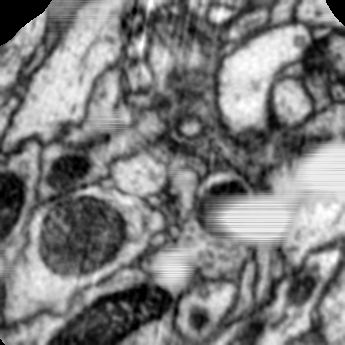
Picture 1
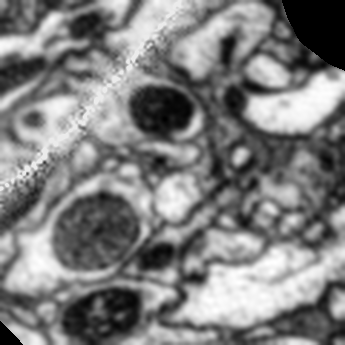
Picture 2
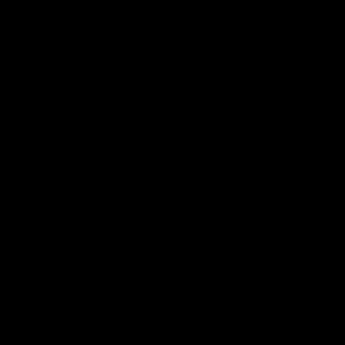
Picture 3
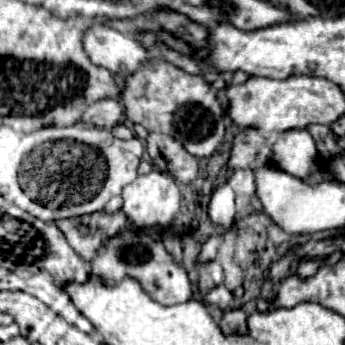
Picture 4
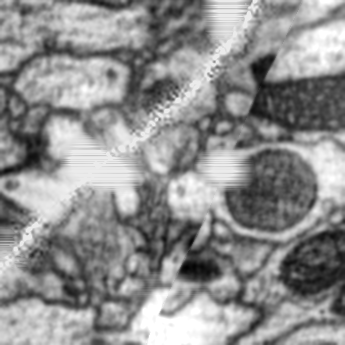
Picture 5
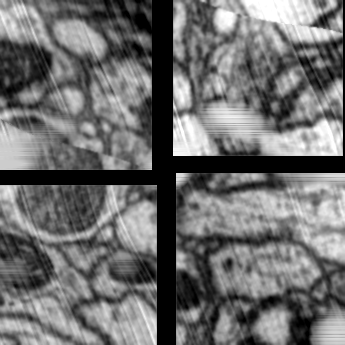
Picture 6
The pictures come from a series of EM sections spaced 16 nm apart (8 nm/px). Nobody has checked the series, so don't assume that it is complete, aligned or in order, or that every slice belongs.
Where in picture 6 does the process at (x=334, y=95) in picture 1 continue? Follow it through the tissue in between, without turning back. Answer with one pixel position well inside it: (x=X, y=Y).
(x=321, y=291)

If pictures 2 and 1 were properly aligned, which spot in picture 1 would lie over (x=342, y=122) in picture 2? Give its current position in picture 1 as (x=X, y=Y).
(x=244, y=28)

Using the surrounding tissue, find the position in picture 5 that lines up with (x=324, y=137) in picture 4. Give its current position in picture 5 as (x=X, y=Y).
(x=31, y=120)

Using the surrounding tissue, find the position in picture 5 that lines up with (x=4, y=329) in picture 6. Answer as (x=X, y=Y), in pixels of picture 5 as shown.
(x=328, y=338)

